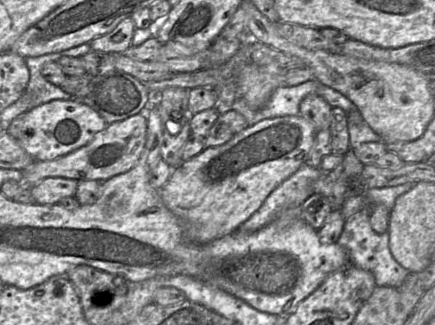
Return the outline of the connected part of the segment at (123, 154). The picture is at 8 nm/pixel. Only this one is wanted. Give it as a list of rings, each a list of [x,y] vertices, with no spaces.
[[[142,113],[123,121],[107,124],[85,146],[54,160],[34,161],[22,171],[23,183],[30,187],[49,177],[104,182],[116,175],[129,171],[135,166],[145,148],[146,136],[147,120]]]

